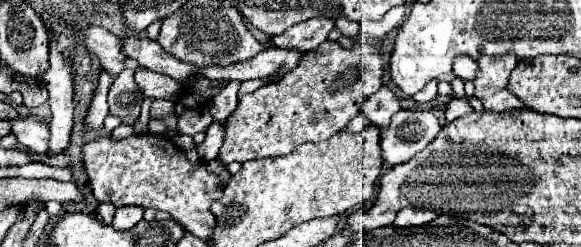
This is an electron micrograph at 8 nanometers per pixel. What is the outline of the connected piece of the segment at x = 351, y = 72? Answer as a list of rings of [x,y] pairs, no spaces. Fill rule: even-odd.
[[[359,40],[353,50],[341,48],[339,42],[323,42],[303,66],[287,72],[279,82],[265,84],[239,100],[237,110],[225,120],[219,160],[229,164],[233,160],[247,162],[283,156],[305,142],[321,142],[337,134],[359,112],[363,100],[379,90],[383,76],[383,60],[379,54],[365,40]]]

